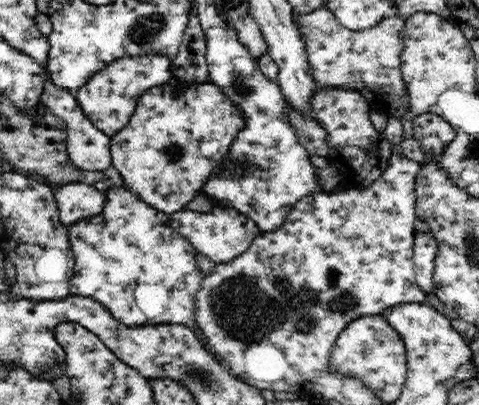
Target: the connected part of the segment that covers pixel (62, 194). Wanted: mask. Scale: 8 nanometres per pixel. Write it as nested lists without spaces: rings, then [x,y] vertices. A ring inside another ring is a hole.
[[[66,184],[54,186],[54,197],[57,203],[61,223],[72,226],[81,218],[95,217],[103,213],[105,194],[86,184]]]

